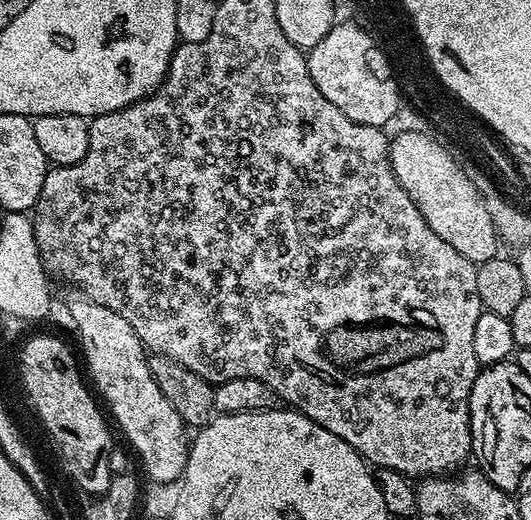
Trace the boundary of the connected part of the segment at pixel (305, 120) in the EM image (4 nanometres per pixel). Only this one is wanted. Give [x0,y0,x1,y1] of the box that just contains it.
[33,30,485,478]

